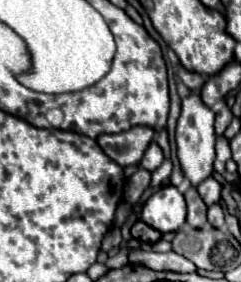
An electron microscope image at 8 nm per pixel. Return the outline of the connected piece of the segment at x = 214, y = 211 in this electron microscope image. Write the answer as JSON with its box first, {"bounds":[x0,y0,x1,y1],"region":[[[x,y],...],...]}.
{"bounds":[209,204,225,228],"region":[[[213,204],[209,206],[209,224],[215,228],[223,228],[225,226],[225,210],[221,204]]]}

